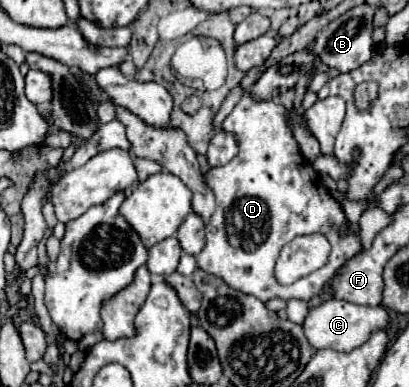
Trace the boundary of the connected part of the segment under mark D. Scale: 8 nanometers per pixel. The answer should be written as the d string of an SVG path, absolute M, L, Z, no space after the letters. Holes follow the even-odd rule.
M244 91L234 111L222 123L222 129L226 133L236 133L238 155L222 167L212 167L210 173L206 175L206 183L216 195L216 213L206 225L206 245L196 255L196 263L206 273L220 277L228 287L254 295L262 303L274 297L280 297L284 301L290 301L290 299L310 301L324 287L324 283L344 265L344 261L352 259L362 249L360 237L352 229L350 221L346 219L342 205L332 197L324 181L318 181L318 173L302 157L288 119L290 119L290 109L286 109L284 105L278 105L274 101L256 101L250 91ZM308 233L322 233L328 237L332 245L328 263L322 269L294 281L292 285L280 285L274 277L274 265L280 249L294 237L308 235Z

